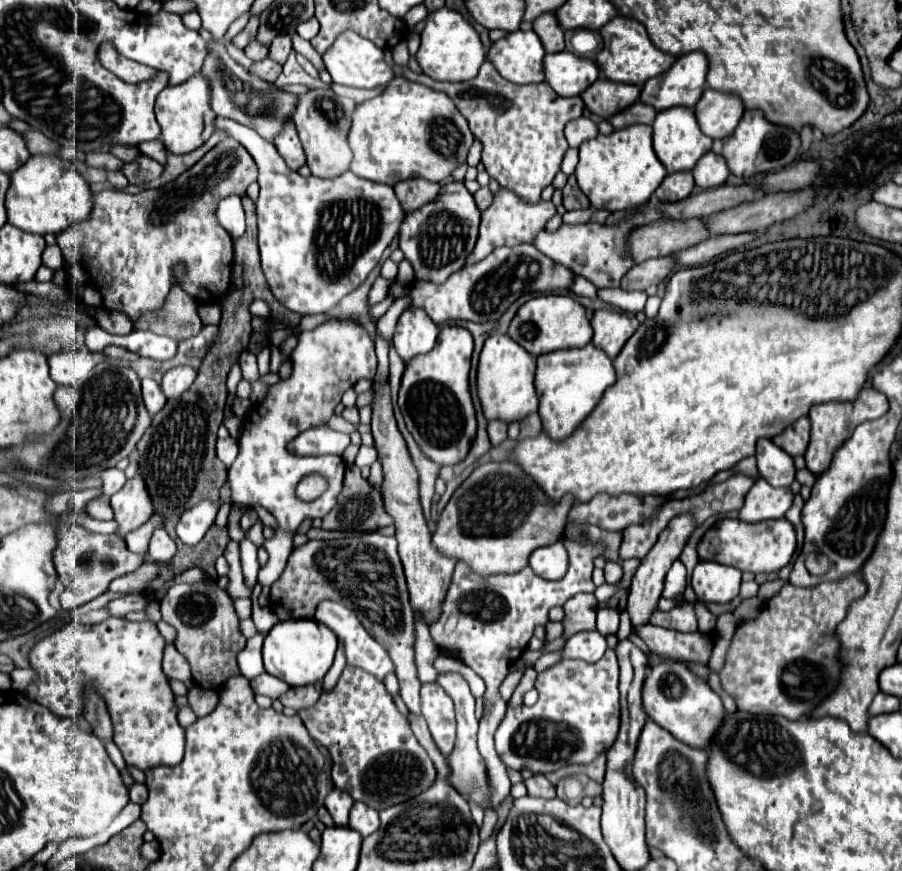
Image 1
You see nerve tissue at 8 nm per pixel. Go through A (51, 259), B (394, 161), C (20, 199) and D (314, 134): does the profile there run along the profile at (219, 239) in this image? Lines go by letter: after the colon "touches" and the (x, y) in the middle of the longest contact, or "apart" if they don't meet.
A: touches (62, 254)
B: apart
C: touches (82, 221)
D: apart

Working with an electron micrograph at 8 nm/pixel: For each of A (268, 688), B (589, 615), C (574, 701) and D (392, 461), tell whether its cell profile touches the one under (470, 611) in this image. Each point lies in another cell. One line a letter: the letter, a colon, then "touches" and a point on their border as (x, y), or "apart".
A: apart
B: touches (576, 595)
C: touches (494, 740)
D: touches (445, 596)

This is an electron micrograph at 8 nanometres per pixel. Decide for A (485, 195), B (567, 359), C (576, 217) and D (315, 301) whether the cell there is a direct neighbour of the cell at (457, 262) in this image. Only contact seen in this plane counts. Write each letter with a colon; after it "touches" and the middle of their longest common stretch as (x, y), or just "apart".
A: touches (476, 203)
B: apart
C: apart
D: touches (401, 224)

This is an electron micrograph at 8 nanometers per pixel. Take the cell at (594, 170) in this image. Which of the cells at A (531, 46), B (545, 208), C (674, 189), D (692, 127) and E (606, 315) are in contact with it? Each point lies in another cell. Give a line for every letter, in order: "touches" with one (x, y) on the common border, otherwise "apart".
A: apart
B: apart
C: touches (659, 184)
D: touches (655, 152)
E: apart

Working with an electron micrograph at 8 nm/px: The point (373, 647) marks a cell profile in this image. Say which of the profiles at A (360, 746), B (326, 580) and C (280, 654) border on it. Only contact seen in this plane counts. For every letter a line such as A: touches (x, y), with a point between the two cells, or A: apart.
A: touches (365, 671)
B: touches (361, 623)
C: touches (328, 628)

